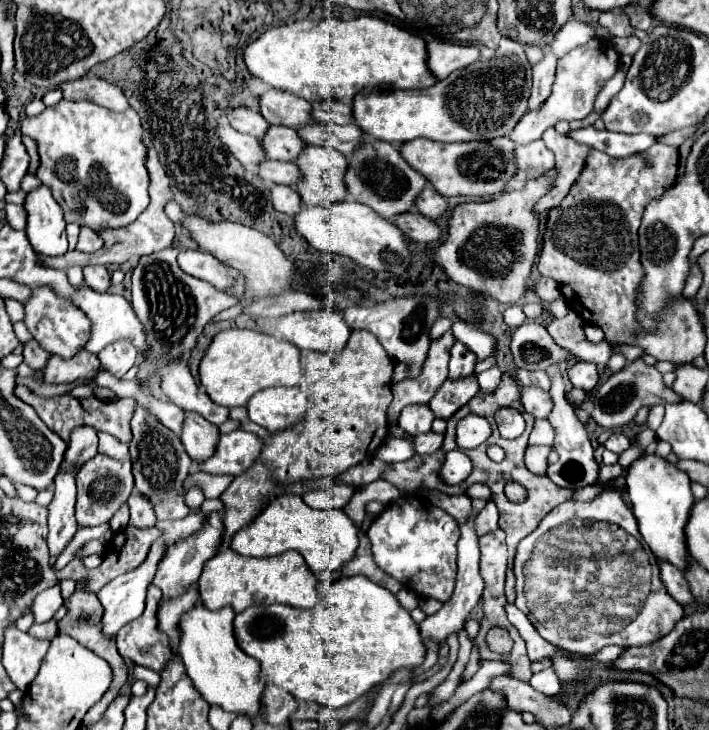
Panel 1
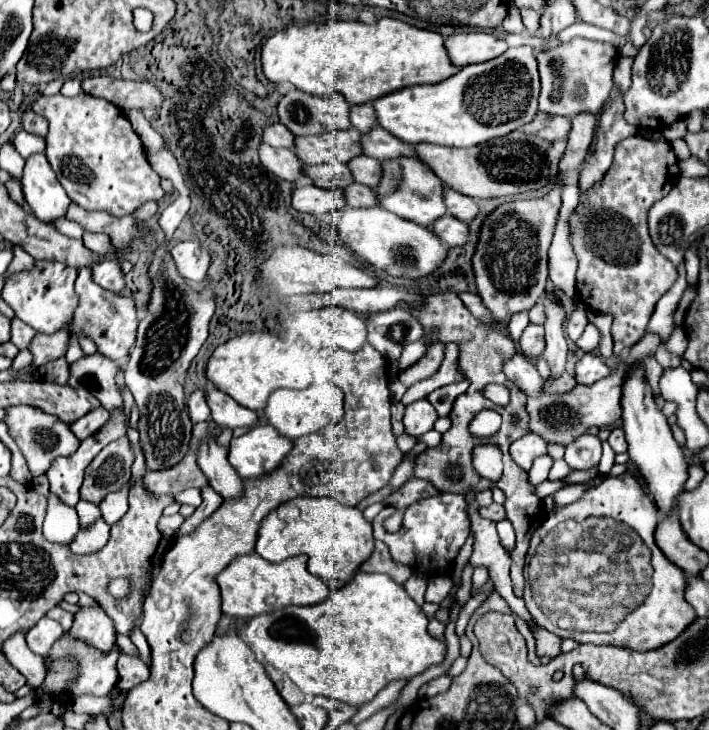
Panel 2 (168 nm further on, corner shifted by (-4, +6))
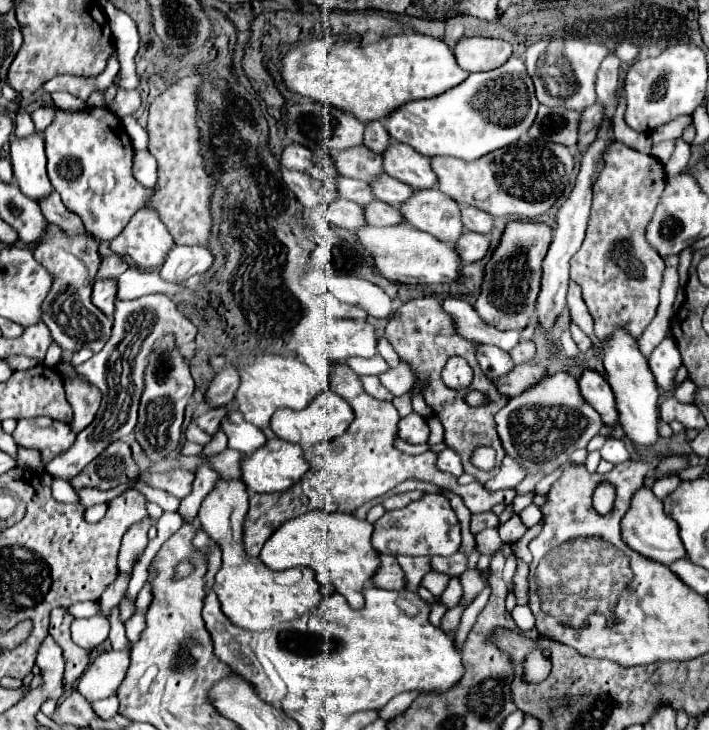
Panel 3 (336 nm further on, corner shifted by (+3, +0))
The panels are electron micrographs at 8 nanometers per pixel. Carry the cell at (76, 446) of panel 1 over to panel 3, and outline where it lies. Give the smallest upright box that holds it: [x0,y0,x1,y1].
[65,380,101,434]

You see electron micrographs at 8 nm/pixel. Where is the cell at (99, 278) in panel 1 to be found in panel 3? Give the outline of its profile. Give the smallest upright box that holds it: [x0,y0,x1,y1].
[93,278,117,318]

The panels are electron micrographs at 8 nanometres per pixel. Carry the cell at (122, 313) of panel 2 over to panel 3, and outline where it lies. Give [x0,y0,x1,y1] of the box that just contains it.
[33,224,113,352]

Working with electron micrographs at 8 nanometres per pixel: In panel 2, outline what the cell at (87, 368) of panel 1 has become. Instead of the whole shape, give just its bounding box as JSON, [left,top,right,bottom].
[28,330,68,368]

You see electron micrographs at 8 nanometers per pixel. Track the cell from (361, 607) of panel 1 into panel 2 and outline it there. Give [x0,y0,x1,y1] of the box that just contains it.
[246,572,446,708]

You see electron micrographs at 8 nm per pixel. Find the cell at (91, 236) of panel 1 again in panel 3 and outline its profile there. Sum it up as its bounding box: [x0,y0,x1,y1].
[97,254,129,278]

